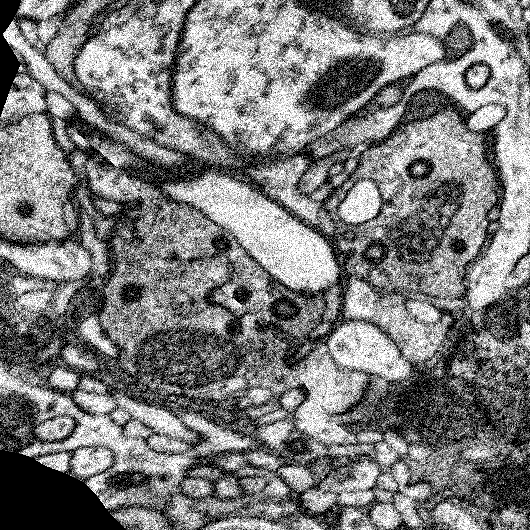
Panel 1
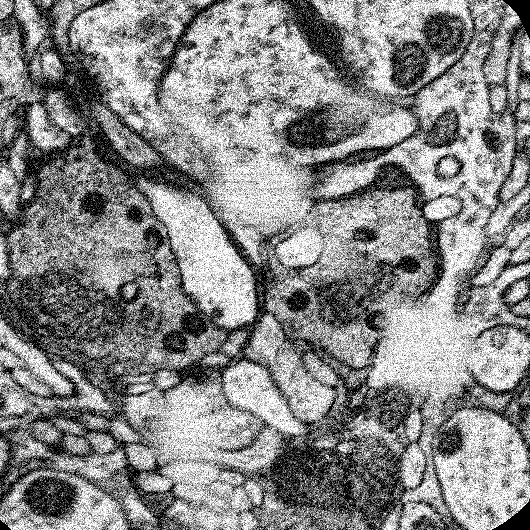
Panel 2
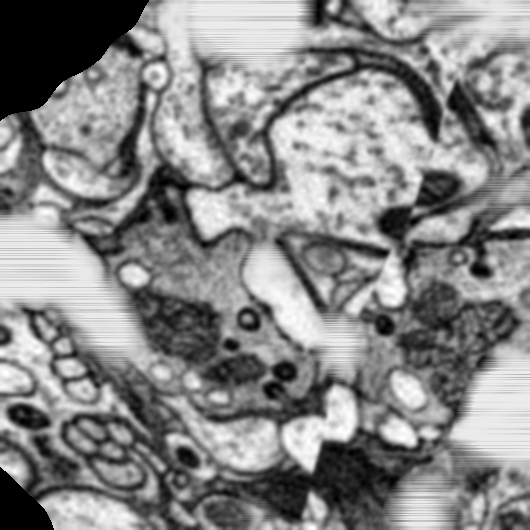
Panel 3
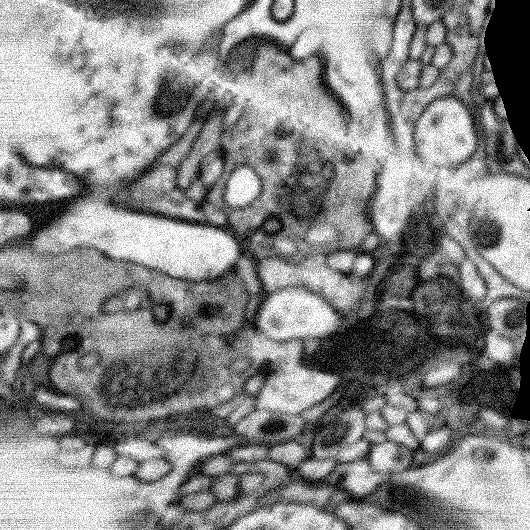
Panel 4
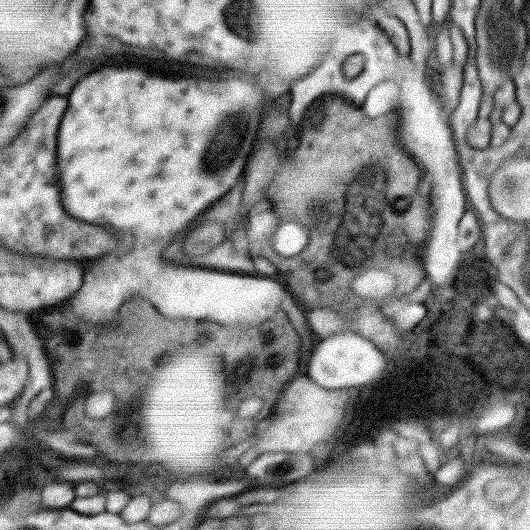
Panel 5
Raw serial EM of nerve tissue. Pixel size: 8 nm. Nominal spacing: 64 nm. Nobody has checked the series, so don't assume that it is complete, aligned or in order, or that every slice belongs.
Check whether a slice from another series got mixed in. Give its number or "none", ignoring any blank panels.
none

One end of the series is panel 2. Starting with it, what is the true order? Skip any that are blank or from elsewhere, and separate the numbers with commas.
2, 1, 4, 5, 3

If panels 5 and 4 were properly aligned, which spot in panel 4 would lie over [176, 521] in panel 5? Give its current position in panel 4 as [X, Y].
[161, 478]

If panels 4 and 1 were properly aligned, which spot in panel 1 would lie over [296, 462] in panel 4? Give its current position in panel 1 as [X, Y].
[296, 487]

